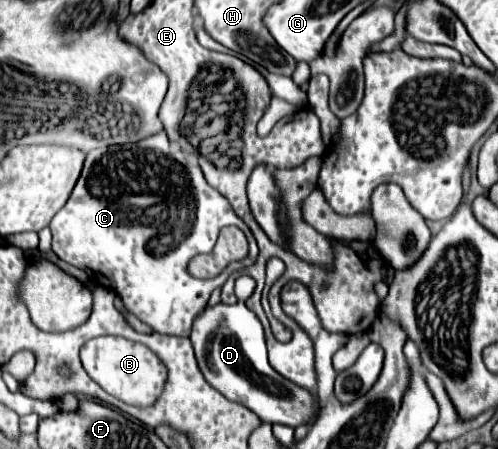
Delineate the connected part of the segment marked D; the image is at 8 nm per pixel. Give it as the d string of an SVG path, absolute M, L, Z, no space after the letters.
M245 303L237 305L207 305L193 321L189 335L195 357L201 373L207 383L215 387L229 401L241 403L253 413L257 413L265 423L279 423L287 427L299 427L313 423L319 415L321 405L317 403L317 395L291 383L283 375L279 375L267 361L267 351L255 353L257 343L265 343L261 321L253 311L245 307Z

